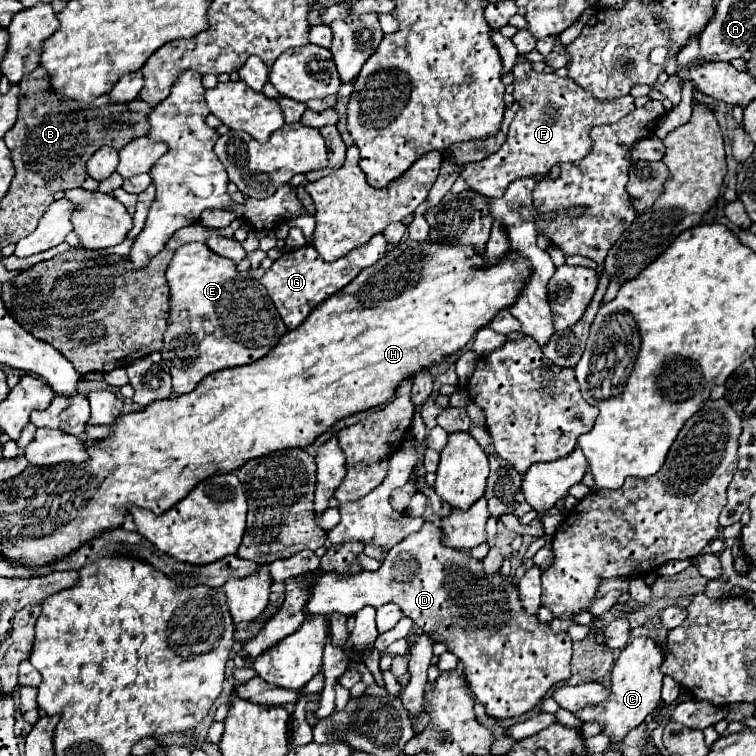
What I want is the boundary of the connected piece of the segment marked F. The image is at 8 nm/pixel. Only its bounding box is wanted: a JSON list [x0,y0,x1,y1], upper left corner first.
[460,61,634,199]

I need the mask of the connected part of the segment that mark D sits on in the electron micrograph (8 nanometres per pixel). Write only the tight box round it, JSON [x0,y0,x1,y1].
[306,523,572,719]

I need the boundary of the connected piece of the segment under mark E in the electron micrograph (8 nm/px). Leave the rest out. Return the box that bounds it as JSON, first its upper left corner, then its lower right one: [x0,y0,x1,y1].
[162,243,288,395]

